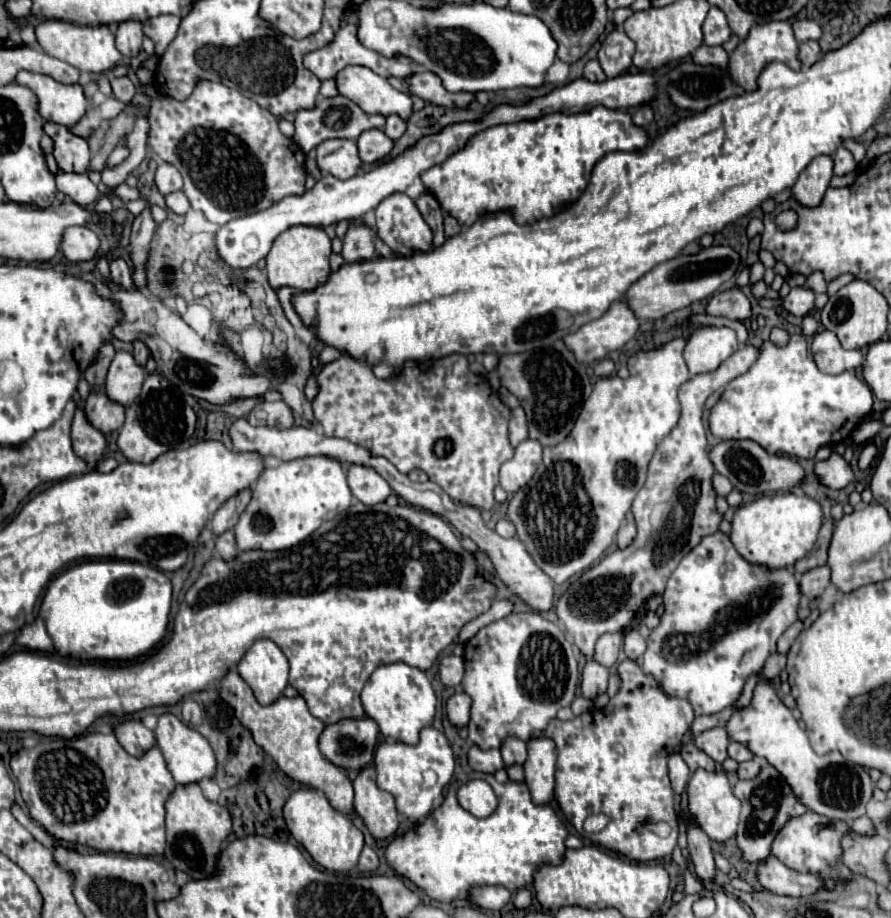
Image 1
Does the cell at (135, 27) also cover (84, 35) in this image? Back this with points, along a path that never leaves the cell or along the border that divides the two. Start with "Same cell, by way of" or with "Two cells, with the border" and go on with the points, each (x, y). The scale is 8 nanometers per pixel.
Two cells, with the border (114, 30), (115, 45), (116, 48), (122, 53), (123, 57)

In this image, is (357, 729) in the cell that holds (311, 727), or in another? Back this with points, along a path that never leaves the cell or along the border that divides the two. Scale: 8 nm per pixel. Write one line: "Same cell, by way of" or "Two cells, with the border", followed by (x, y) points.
Two cells, with the border (325, 724), (318, 740), (318, 748), (326, 760), (343, 768), (348, 773)

